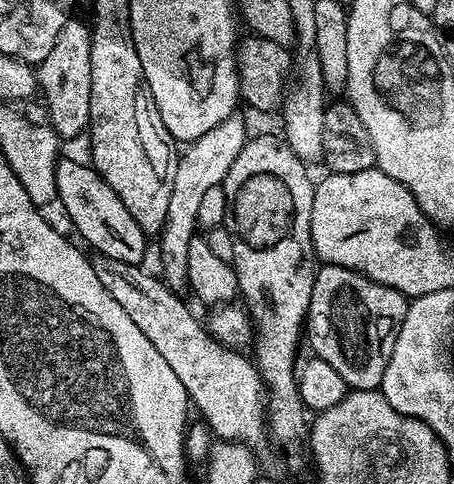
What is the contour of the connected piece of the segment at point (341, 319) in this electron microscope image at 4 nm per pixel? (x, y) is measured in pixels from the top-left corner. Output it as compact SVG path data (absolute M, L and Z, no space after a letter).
M324 264L316 273L314 290L310 294L310 306L306 321L306 344L313 348L315 359L330 362L338 374L348 383L349 389L379 389L382 374L390 362L394 350L394 338L402 330L402 318L406 318L409 297L402 295L390 286L382 286L362 273L350 270L346 266Z

